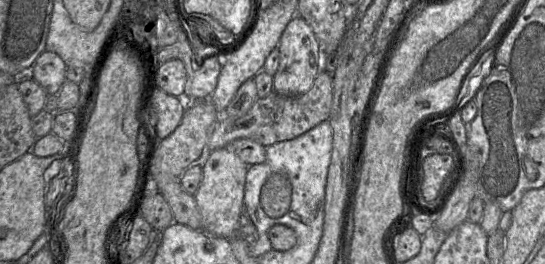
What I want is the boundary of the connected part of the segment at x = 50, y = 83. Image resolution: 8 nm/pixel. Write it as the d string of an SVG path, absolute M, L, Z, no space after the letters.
M45 50L25 75L32 77L47 94L58 94L66 81L66 68L58 54Z

